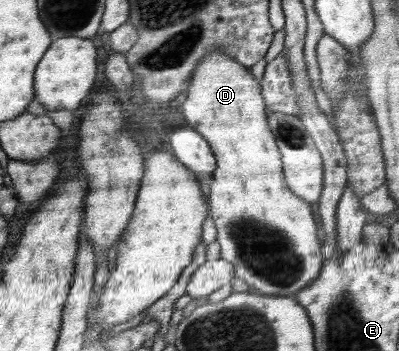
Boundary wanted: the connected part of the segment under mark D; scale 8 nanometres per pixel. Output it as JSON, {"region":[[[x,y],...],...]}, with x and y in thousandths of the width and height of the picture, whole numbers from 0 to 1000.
{"region":[[[534,142],[494,185],[491,217],[486,219],[486,231],[479,234],[476,254],[471,254],[471,274],[456,296],[456,316],[461,316],[461,333],[466,333],[471,356],[496,370],[496,379],[504,379],[506,390],[514,390],[516,402],[524,402],[531,430],[541,442],[544,481],[524,504],[526,556],[521,561],[526,561],[526,618],[531,618],[531,630],[536,630],[536,641],[541,644],[541,681],[551,695],[551,732],[566,738],[571,746],[584,746],[584,755],[591,761],[586,798],[602,795],[602,801],[614,801],[624,818],[642,823],[644,835],[672,843],[737,849],[737,840],[772,818],[797,789],[802,766],[812,755],[812,726],[802,715],[807,709],[807,692],[797,681],[797,641],[787,630],[787,613],[777,601],[777,584],[767,578],[764,564],[747,561],[747,553],[724,536],[694,396],[674,362],[672,302],[662,293],[662,276],[654,271],[652,239],[639,231],[629,211],[629,197],[622,188],[586,177],[574,157],[561,154],[554,142]]]}

